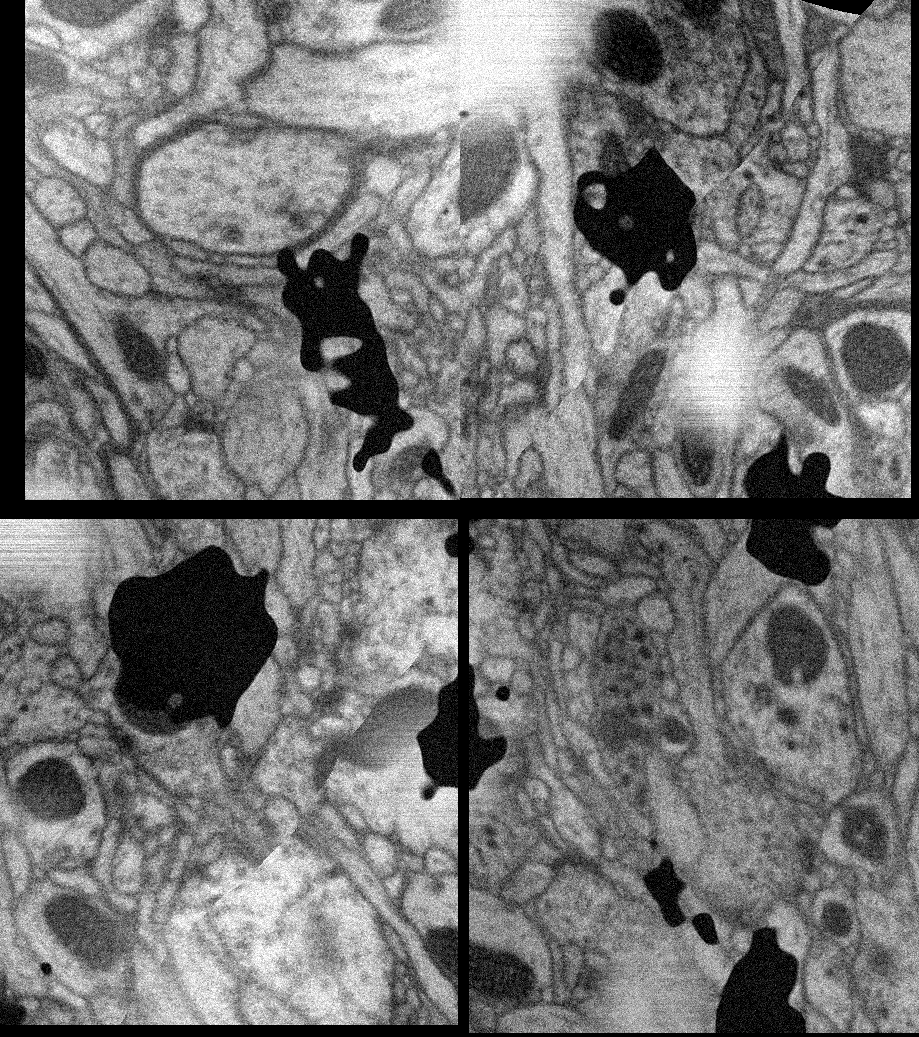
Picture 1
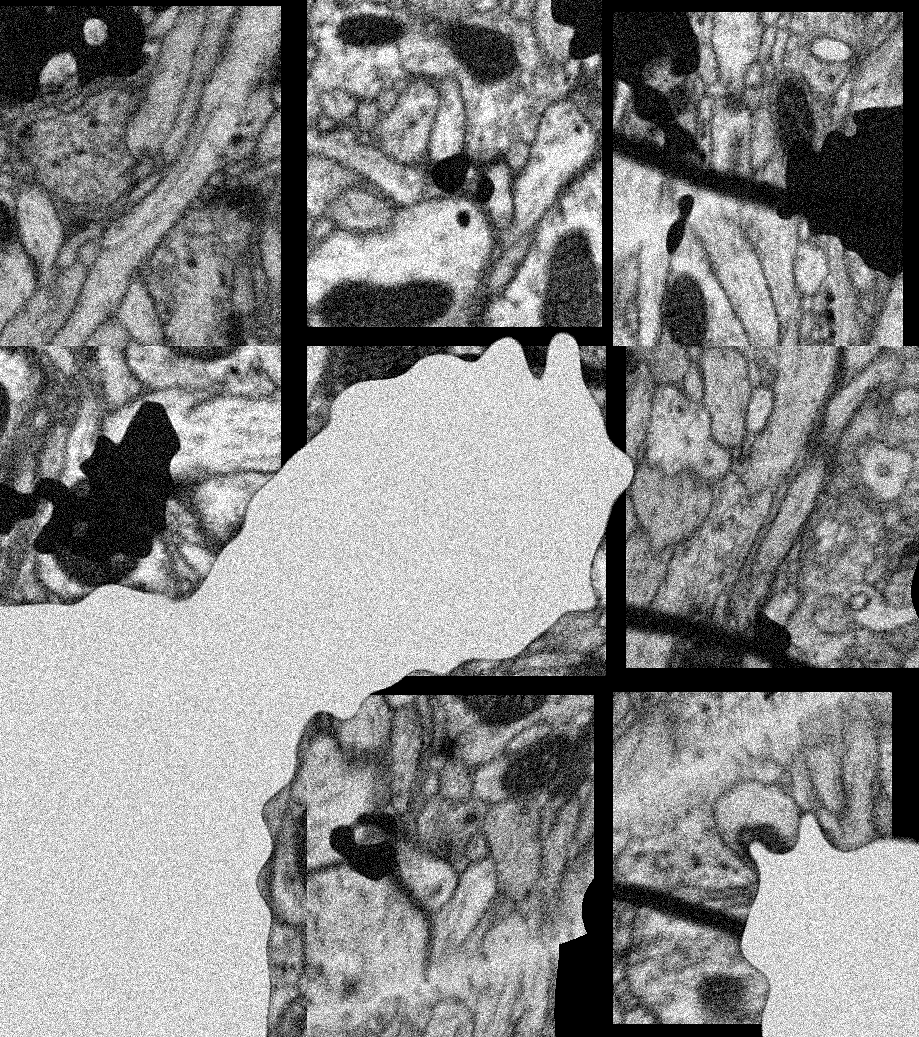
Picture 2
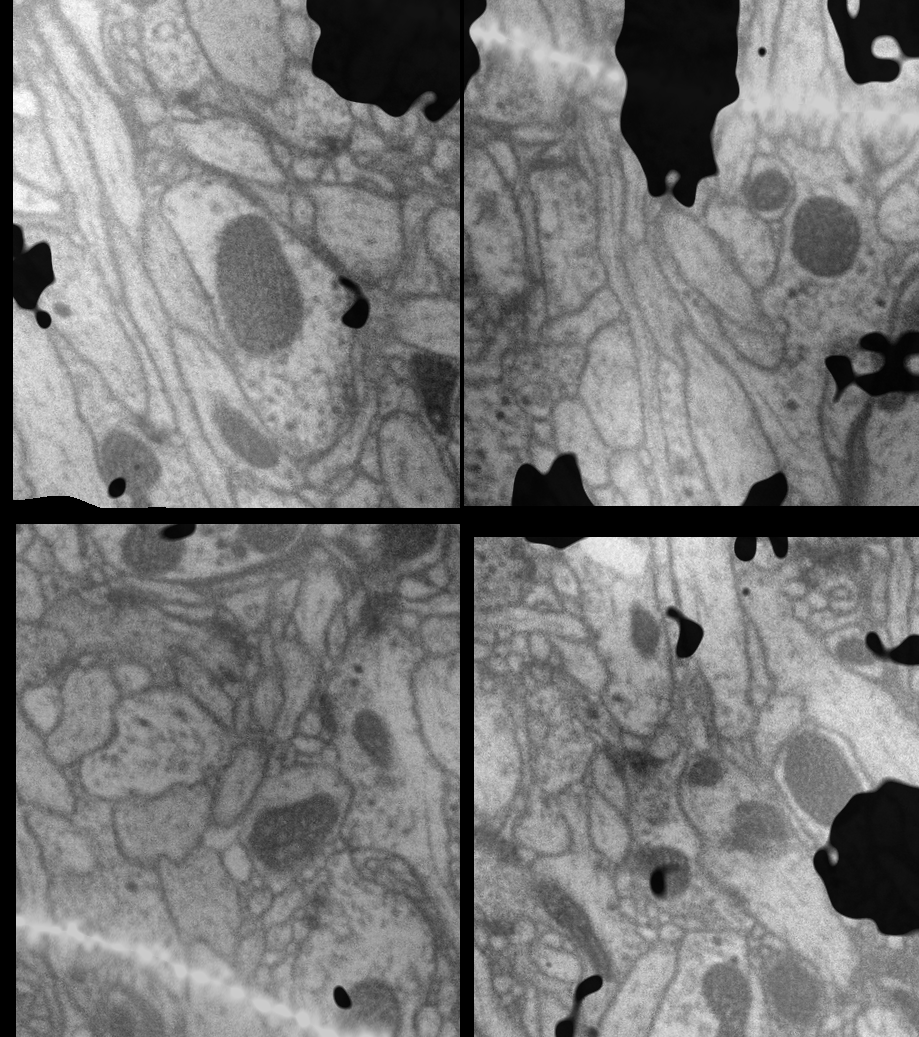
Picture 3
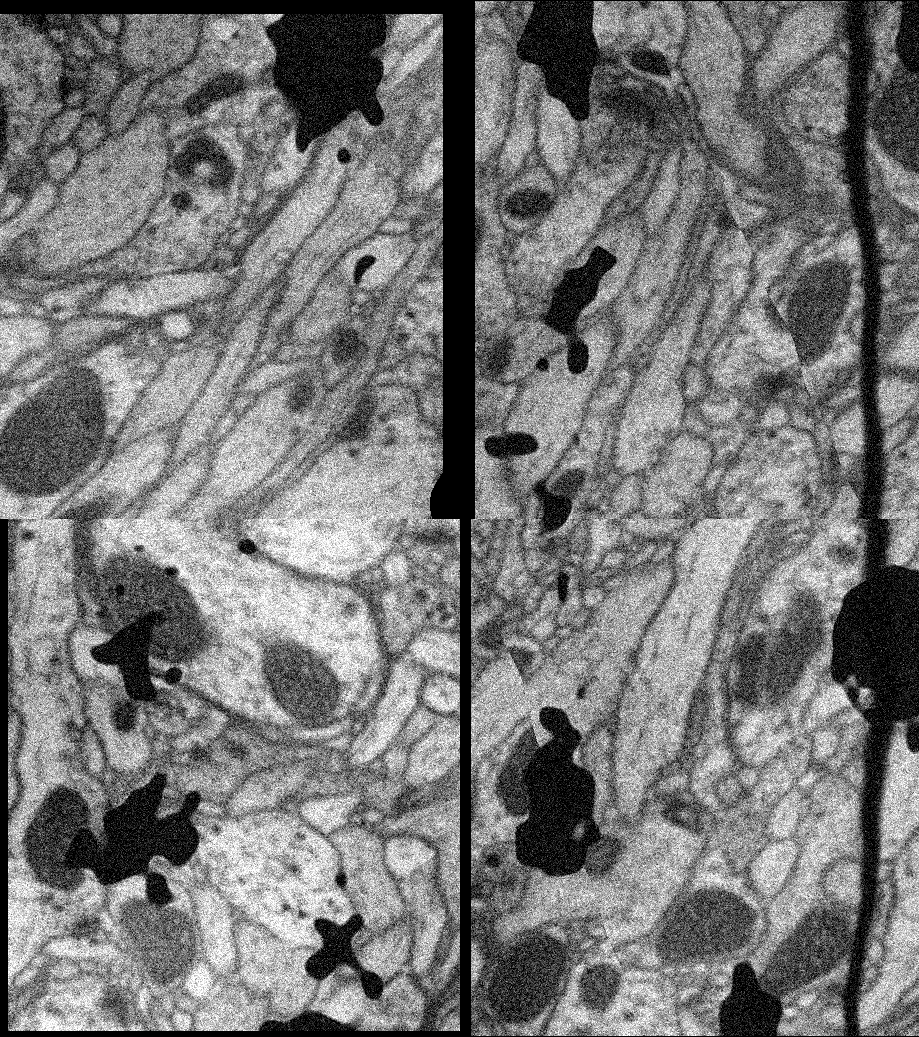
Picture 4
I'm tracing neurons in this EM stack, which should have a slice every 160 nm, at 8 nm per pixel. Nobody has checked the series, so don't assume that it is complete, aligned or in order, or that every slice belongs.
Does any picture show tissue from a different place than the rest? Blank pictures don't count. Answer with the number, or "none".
none

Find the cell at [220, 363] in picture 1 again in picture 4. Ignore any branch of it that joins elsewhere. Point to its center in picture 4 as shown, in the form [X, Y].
[369, 887]

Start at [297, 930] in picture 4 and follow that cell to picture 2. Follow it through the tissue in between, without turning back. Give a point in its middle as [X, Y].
[675, 435]

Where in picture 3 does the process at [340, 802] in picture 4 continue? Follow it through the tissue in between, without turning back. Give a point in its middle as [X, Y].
[134, 678]

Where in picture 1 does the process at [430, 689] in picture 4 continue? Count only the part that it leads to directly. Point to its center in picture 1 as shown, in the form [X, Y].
[77, 238]

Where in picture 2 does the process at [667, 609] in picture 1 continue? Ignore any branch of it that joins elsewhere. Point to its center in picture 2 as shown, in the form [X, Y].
[810, 266]

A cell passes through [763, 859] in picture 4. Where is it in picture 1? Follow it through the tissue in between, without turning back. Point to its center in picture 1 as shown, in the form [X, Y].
[668, 482]

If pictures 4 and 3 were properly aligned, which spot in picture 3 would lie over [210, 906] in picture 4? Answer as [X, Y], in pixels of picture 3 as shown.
[232, 791]

